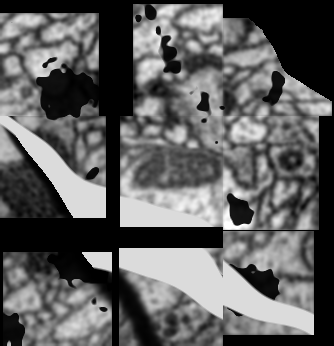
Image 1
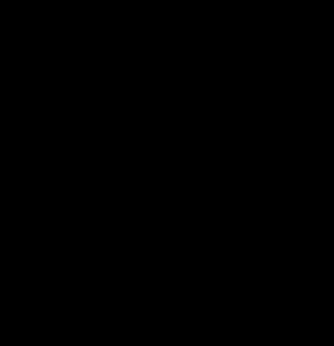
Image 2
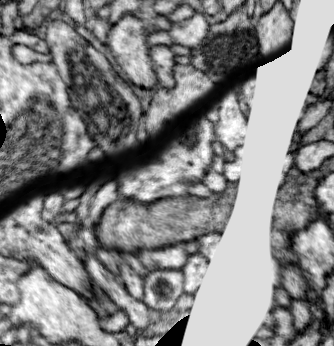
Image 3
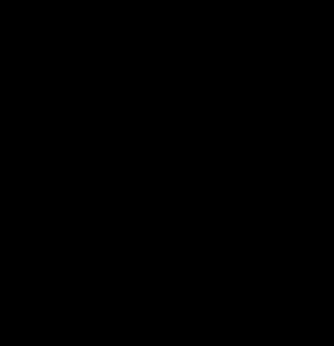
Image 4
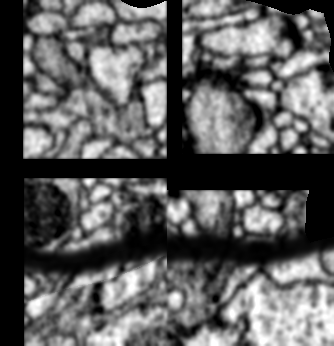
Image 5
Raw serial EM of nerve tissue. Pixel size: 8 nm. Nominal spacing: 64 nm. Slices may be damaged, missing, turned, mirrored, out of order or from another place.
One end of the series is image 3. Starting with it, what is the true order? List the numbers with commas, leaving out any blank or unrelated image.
3, 1, 5

